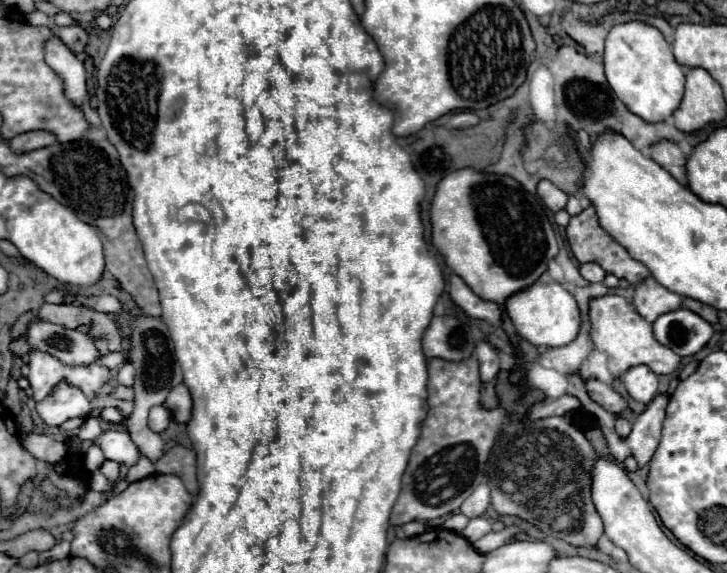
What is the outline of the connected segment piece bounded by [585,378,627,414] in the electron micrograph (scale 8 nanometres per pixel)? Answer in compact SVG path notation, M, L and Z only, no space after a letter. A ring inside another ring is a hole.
M591 378L591 380L585 382L585 386L587 386L589 396L591 396L597 404L601 404L605 410L609 410L609 412L613 412L613 414L619 414L621 410L627 408L627 402L625 402L625 400L621 398L621 394L617 394L609 384Z

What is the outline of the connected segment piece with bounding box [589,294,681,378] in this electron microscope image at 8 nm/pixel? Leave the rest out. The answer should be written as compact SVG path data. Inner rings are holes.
M599 296L593 298L589 302L589 322L591 322L591 342L595 346L595 350L607 354L607 368L611 372L613 378L621 378L623 372L627 372L627 368L645 364L649 366L655 374L671 374L677 370L681 356L677 356L675 352L671 352L669 348L661 346L651 330L651 324L647 320L643 320L633 304L629 304L623 296Z

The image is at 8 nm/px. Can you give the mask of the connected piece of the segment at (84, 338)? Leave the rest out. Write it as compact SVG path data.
M35 318L35 320L27 326L25 338L27 338L27 342L29 342L29 352L25 354L25 360L29 360L29 354L31 354L31 352L47 352L47 354L55 356L59 362L67 364L67 366L99 364L99 366L105 366L105 368L113 370L113 368L117 368L121 362L125 362L125 354L123 354L123 352L101 354L101 352L95 348L95 342L91 340L91 336L87 336L85 332L81 332L81 330L69 330L69 328L61 326L61 324L53 324L53 322L39 320L39 318Z

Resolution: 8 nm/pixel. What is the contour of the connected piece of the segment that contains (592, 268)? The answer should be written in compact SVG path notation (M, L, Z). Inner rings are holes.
M581 264L579 272L587 282L603 282L603 278L607 276L607 272L599 264Z

